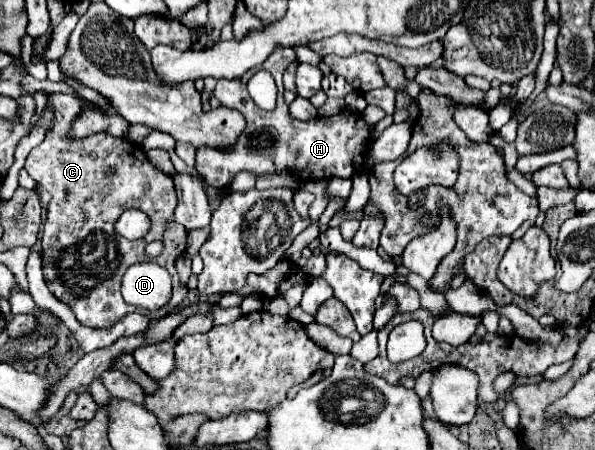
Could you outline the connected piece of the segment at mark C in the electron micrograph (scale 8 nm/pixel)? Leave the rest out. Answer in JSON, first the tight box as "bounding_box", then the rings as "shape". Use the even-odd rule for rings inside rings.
{"bounding_box":[26,94,188,328],"shape":[[[54,94],[54,108],[56,108],[56,120],[54,126],[48,130],[46,138],[42,140],[42,144],[38,144],[26,158],[26,170],[28,174],[46,190],[50,190],[52,198],[48,202],[46,208],[46,222],[44,222],[44,234],[42,234],[42,242],[44,242],[44,278],[48,282],[48,288],[58,294],[58,300],[68,304],[70,310],[74,312],[74,316],[78,318],[80,324],[90,326],[90,328],[110,328],[118,322],[120,316],[128,314],[128,312],[138,312],[136,308],[128,308],[128,304],[124,302],[122,294],[120,294],[120,282],[124,272],[136,264],[136,262],[148,262],[152,258],[148,258],[144,254],[144,246],[152,240],[164,240],[164,250],[162,254],[156,258],[158,264],[162,264],[166,270],[170,270],[172,276],[172,300],[169,300],[168,306],[174,309],[184,302],[184,298],[188,296],[188,286],[184,286],[178,278],[178,272],[174,268],[174,260],[184,254],[186,250],[186,240],[188,240],[188,230],[182,226],[166,226],[172,220],[174,208],[176,208],[176,188],[174,188],[174,180],[170,176],[166,176],[164,172],[156,170],[144,150],[126,140],[126,138],[114,138],[110,134],[92,134],[88,138],[82,138],[80,142],[68,142],[66,140],[66,130],[72,124],[72,120],[76,118],[76,114],[80,112],[80,102],[70,96],[70,94]],[[128,208],[140,208],[144,210],[150,220],[152,220],[152,230],[142,238],[142,240],[126,240],[120,234],[114,232],[114,224],[118,220],[118,216],[128,210]]]}

